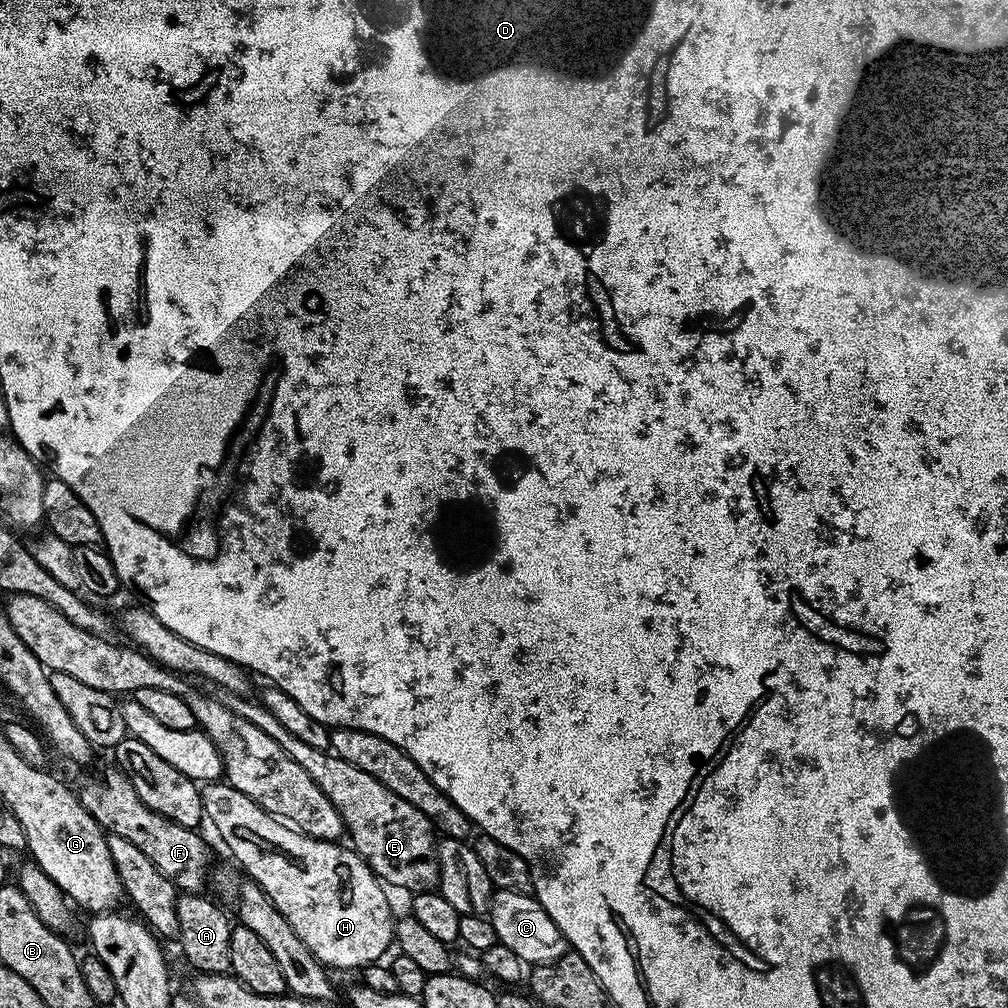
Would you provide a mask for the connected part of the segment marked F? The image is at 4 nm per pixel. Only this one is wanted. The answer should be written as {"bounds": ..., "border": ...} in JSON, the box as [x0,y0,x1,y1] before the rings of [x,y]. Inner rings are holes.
{"bounds":[78,766,212,893],"border":[[[109,766],[101,780],[84,780],[78,787],[78,795],[84,809],[92,815],[94,822],[98,822],[105,833],[126,838],[158,866],[166,878],[170,878],[181,893],[203,893],[206,888],[206,868],[204,872],[204,860],[212,856],[208,844],[199,835],[195,828],[178,826],[170,818],[150,810],[134,794],[134,786],[130,786],[130,778],[115,766]]]}

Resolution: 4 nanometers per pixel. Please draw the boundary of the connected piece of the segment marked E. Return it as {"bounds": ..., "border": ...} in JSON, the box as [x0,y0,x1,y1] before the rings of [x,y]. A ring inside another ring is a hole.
{"bounds":[218,691,440,894],"border":[[[221,691],[218,699],[225,704],[234,714],[254,722],[258,730],[266,730],[310,778],[334,802],[338,814],[342,818],[347,835],[352,835],[350,841],[351,847],[361,860],[365,860],[369,870],[375,874],[376,879],[385,885],[393,884],[396,888],[405,888],[408,894],[417,892],[430,892],[439,885],[440,867],[436,861],[436,845],[438,843],[437,833],[432,827],[432,823],[422,814],[422,810],[414,810],[410,802],[405,802],[403,798],[398,798],[394,790],[386,790],[378,778],[358,770],[358,766],[350,766],[342,758],[338,758],[331,751],[323,752],[308,745],[307,742],[301,742],[270,710],[266,710],[263,703],[252,701],[248,696],[236,696],[232,692]]]}

